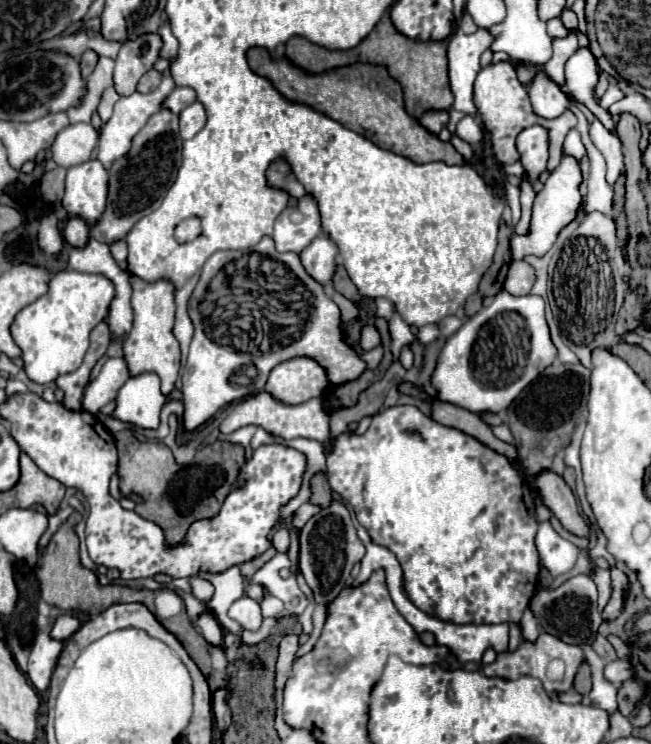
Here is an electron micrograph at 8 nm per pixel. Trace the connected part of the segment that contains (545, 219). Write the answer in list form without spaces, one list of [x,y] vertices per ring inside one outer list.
[[[564,157],[560,165],[550,173],[546,183],[536,195],[534,209],[532,209],[532,221],[530,221],[530,233],[528,235],[514,235],[512,237],[512,259],[524,259],[526,255],[544,255],[556,241],[556,235],[564,225],[568,225],[574,219],[574,213],[580,205],[580,193],[578,185],[582,181],[580,165],[574,157]]]

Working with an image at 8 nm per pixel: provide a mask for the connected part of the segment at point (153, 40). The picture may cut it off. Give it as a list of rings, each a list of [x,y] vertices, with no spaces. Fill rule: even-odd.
[[[140,35],[136,41],[126,41],[116,57],[114,87],[118,95],[132,95],[140,77],[152,69],[158,59],[162,39],[158,35]]]

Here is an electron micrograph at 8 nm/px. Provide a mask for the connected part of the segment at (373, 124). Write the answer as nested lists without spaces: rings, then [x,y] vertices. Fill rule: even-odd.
[[[254,47],[248,51],[250,69],[258,75],[272,79],[274,87],[294,103],[306,103],[312,109],[336,119],[344,127],[360,133],[374,145],[394,151],[418,165],[442,161],[450,165],[466,163],[464,157],[452,147],[452,143],[442,143],[434,133],[426,131],[416,119],[412,119],[404,109],[402,87],[398,81],[388,73],[384,65],[370,65],[370,63],[352,63],[346,67],[330,69],[320,75],[310,75],[290,61],[274,61],[270,59],[266,49]]]

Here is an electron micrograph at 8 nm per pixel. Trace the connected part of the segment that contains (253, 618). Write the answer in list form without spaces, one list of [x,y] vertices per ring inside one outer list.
[[[246,595],[232,603],[228,615],[230,615],[232,619],[236,619],[244,629],[256,631],[256,629],[260,629],[260,625],[262,625],[260,603],[254,601],[254,599],[250,599],[250,597],[246,597]]]

